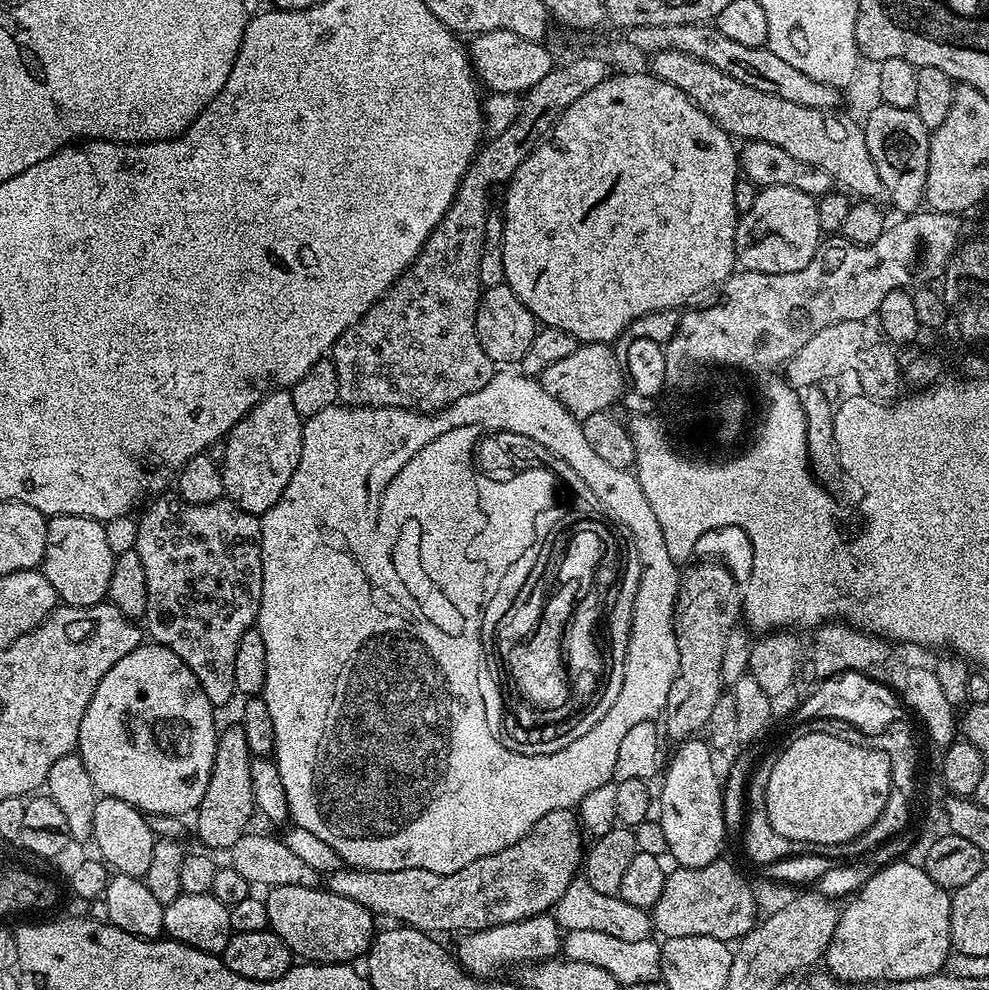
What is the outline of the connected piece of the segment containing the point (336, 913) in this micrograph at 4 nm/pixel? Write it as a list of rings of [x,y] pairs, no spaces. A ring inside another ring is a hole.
[[[278,886],[268,888],[267,895],[263,897],[266,906],[266,918],[268,928],[286,942],[286,946],[292,951],[293,957],[304,962],[320,961],[325,964],[352,964],[356,959],[363,957],[372,945],[372,937],[378,931],[377,921],[366,906],[358,906],[358,902],[350,902],[350,898],[342,898],[342,894],[329,892],[327,887],[317,886]]]

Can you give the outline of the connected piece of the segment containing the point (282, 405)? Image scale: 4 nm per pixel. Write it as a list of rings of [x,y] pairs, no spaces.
[[[273,390],[263,396],[256,405],[232,429],[223,441],[224,460],[220,473],[224,479],[227,499],[254,516],[263,516],[270,506],[282,498],[282,490],[302,458],[304,420],[294,410],[291,391]]]

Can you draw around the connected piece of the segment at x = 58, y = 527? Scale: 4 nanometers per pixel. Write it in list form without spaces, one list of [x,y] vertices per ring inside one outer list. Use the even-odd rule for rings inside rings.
[[[53,516],[48,520],[42,571],[46,582],[54,586],[61,605],[85,608],[105,603],[116,558],[106,542],[106,530],[101,521],[85,516]]]

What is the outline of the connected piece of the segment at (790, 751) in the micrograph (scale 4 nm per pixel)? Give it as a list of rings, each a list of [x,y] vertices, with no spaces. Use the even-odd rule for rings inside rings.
[[[807,734],[805,737],[795,737],[792,742],[793,744],[780,757],[771,761],[773,770],[770,771],[769,785],[766,786],[766,806],[768,807],[769,821],[773,824],[774,830],[778,834],[798,842],[841,844],[858,838],[858,834],[862,834],[862,830],[866,830],[870,826],[870,822],[874,822],[874,818],[878,818],[878,814],[882,814],[882,806],[886,806],[886,798],[894,791],[894,774],[890,770],[890,758],[886,753],[879,752],[877,749],[851,745],[850,742],[832,738],[829,734]]]

